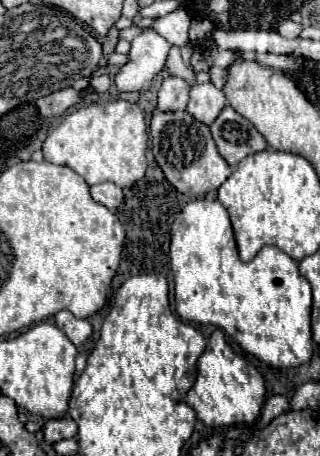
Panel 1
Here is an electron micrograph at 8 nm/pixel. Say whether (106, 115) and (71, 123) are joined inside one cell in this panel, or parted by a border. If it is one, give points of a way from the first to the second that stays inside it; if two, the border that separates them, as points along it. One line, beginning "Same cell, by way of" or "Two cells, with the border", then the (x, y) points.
Same cell, by way of (72, 122)

